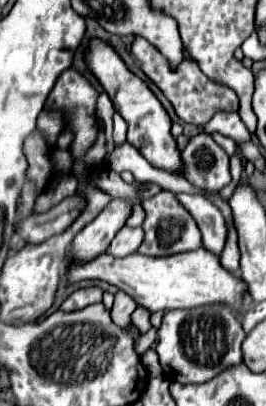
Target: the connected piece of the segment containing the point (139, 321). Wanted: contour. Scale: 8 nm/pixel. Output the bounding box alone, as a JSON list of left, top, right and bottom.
[132,306,152,334]

